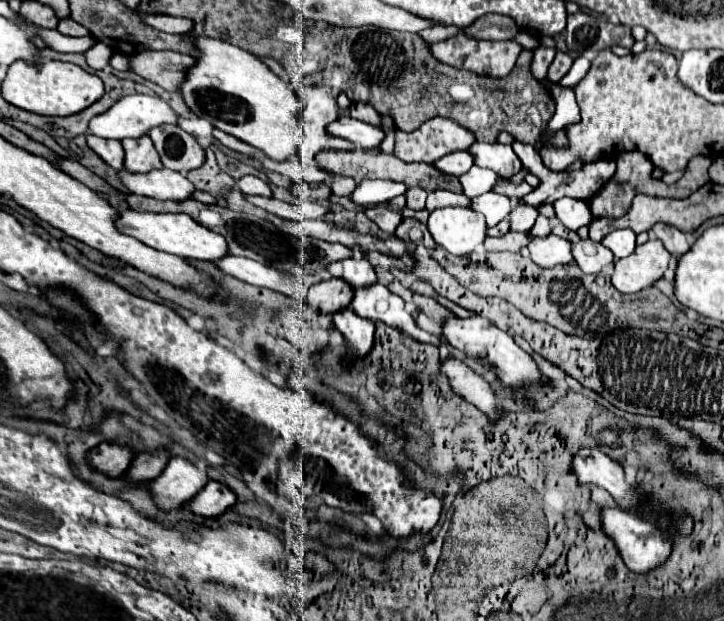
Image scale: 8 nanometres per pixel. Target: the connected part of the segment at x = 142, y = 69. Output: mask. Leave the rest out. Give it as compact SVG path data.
M140 51L130 57L130 71L160 85L166 91L178 91L186 71L194 65L194 57L174 51Z

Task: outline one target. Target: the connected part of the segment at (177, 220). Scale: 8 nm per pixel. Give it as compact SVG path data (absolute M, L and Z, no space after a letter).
M124 211L120 213L120 219L116 221L116 227L146 243L148 247L156 249L156 251L164 251L164 253L172 253L172 255L178 255L178 257L184 257L184 259L198 259L198 261L220 261L222 257L228 255L228 245L226 245L226 239L210 229L206 229L204 225L196 223L192 217L180 213L180 215L174 215L174 213L138 213L138 211Z

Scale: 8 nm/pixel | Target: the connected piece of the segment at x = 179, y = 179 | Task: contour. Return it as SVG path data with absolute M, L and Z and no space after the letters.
M154 169L150 173L128 173L128 171L120 171L118 173L122 183L136 195L144 195L144 197L154 197L154 199L172 199L172 201L184 201L190 199L194 193L194 185L176 171L170 169Z

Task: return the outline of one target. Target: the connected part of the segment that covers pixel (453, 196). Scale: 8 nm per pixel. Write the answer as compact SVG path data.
M430 191L426 209L434 211L438 207L448 207L448 205L458 205L458 207L470 207L470 199L460 193L450 193L450 191Z

